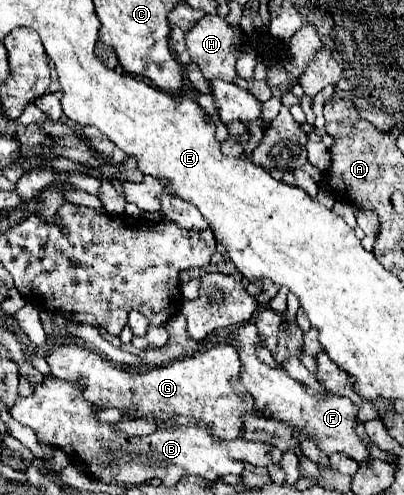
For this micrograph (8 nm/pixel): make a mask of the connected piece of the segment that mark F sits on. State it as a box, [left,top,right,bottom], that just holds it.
[235,321,369,465]

